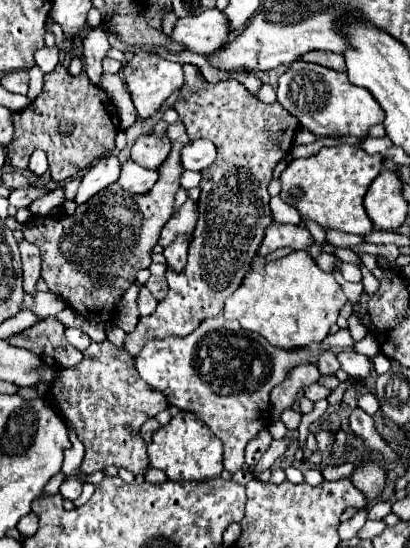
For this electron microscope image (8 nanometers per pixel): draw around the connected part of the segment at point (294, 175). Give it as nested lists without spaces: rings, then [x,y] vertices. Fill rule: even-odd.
[[[337,144],[321,148],[311,158],[291,160],[281,172],[281,198],[289,206],[297,208],[303,218],[317,222],[321,228],[331,228],[347,234],[367,236],[373,232],[373,224],[363,208],[363,196],[371,182],[381,172],[381,154],[367,154],[359,146]]]

